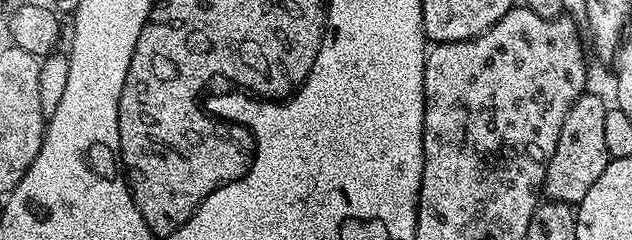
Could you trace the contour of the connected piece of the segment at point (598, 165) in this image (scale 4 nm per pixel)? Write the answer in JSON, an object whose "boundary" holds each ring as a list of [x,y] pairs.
{"boundary":[[[592,90],[585,91],[574,106],[570,106],[570,114],[566,114],[566,122],[562,122],[562,134],[558,134],[558,146],[554,146],[554,154],[546,166],[542,192],[547,199],[579,206],[590,186],[598,182],[610,159],[605,137],[608,110],[609,105],[604,104],[603,98],[595,96]]]}

